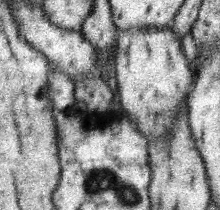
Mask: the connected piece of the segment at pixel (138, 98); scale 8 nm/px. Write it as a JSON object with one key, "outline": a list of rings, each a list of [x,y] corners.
{"outline":[[[116,29],[118,47],[116,47],[116,81],[120,92],[120,105],[126,115],[134,121],[136,129],[147,141],[156,141],[164,133],[170,133],[174,117],[178,117],[180,107],[187,103],[195,81],[195,70],[182,51],[180,39],[171,29]]]}

